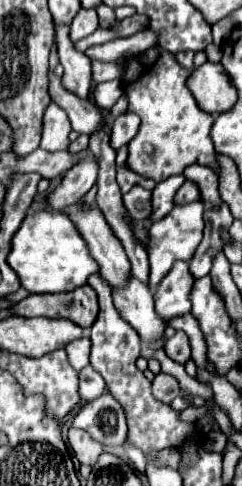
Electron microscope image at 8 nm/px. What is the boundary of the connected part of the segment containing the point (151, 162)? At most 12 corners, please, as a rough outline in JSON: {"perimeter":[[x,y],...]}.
{"perimeter":[[161,48],[123,74],[139,114],[127,166],[155,182],[195,162],[219,174],[213,116]]}

